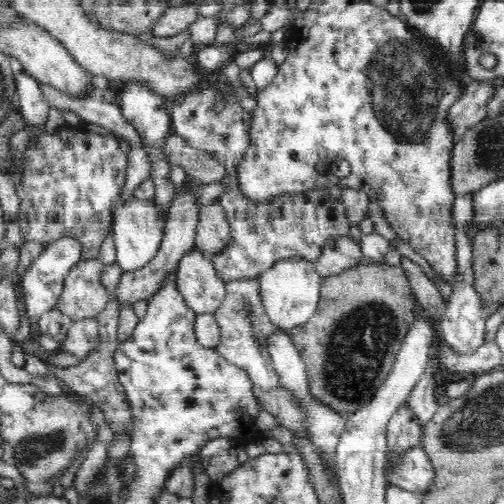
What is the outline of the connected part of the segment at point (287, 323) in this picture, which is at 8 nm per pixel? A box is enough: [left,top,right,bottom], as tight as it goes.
[258,260,322,336]

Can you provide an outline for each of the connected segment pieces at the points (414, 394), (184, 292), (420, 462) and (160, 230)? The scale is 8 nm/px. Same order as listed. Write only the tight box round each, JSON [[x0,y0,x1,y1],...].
[[407,358,439,428],[176,248,225,314],[385,445,435,494],[112,198,169,271]]

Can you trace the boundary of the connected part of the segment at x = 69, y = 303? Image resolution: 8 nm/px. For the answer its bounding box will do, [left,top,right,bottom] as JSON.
[57,258,111,321]

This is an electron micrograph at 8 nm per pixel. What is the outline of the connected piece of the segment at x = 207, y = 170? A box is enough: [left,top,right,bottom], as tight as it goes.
[162,133,226,185]

